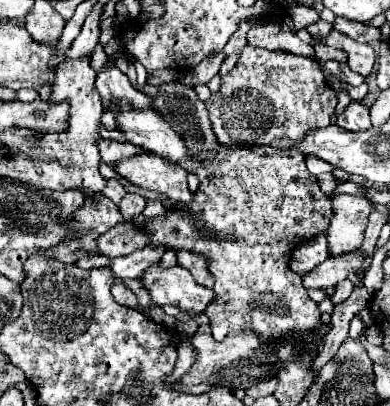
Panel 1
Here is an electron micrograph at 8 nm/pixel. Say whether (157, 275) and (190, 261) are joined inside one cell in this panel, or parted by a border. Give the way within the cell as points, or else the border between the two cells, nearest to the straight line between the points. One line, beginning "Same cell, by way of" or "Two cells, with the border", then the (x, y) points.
Two cells, with the border (178, 263), (189, 270), (195, 282), (205, 286), (205, 288), (213, 289)

